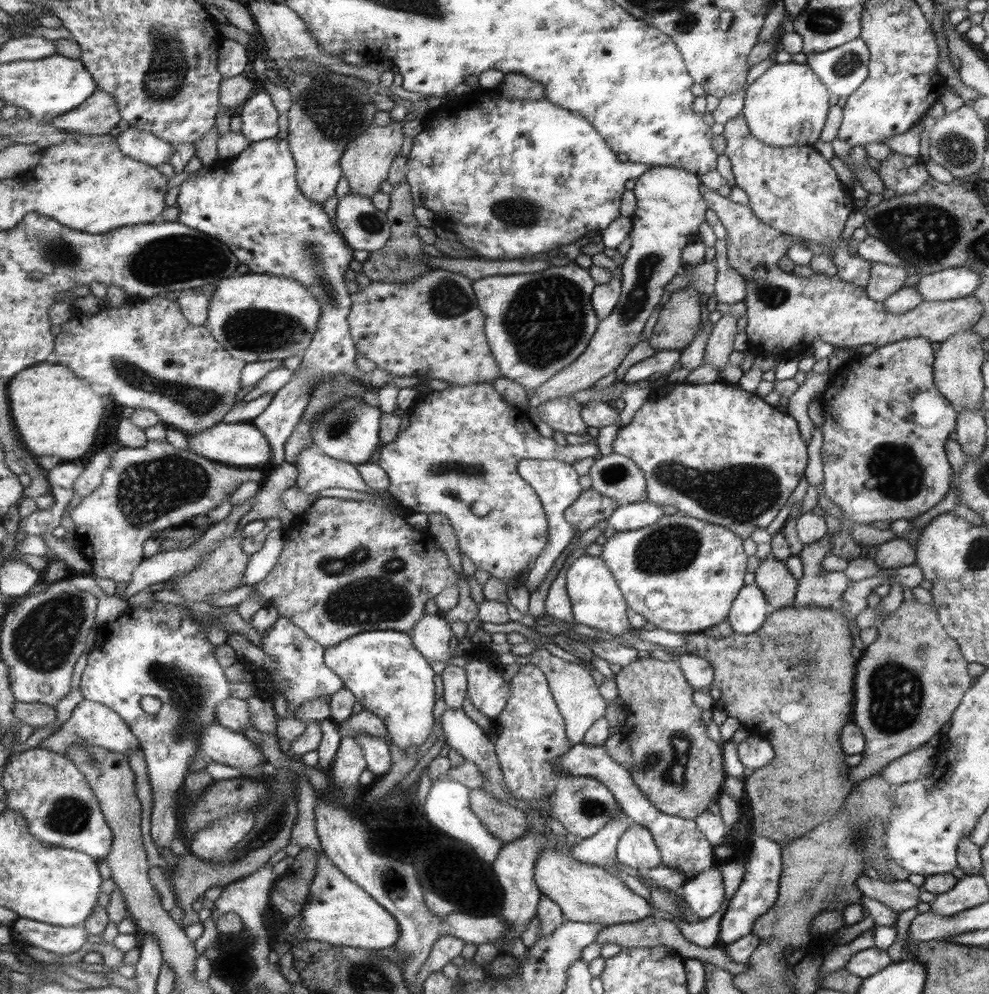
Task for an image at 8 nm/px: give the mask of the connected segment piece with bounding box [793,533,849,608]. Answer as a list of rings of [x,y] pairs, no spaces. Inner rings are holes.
[[[826,533],[819,540],[804,545],[797,555],[801,560],[802,577],[794,594],[794,607],[831,608],[848,587],[849,580],[842,571],[828,571],[820,565],[828,553],[830,536]]]

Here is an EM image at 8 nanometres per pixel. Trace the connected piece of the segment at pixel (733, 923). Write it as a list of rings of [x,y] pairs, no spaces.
[[[749,836],[749,856],[745,865],[745,874],[737,892],[725,905],[718,923],[717,945],[728,945],[751,933],[755,920],[763,916],[772,906],[778,896],[778,878],[782,869],[780,859],[781,844],[777,844],[764,836]]]

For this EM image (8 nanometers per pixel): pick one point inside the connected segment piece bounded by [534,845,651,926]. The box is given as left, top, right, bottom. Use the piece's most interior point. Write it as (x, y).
(584, 892)

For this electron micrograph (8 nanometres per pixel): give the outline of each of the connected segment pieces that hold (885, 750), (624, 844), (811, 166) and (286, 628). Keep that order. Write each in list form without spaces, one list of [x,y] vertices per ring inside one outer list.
[[[910,589],[902,590],[901,605],[889,613],[883,626],[876,626],[877,640],[862,649],[857,672],[855,672],[854,723],[865,739],[861,762],[850,768],[848,779],[854,783],[878,774],[889,762],[896,760],[926,744],[931,736],[950,720],[953,712],[971,689],[967,674],[967,662],[961,648],[943,630],[937,611],[929,605],[917,603]]]
[[[632,822],[632,825],[619,837],[616,862],[644,871],[659,865],[662,856],[650,831]]]
[[[742,113],[725,122],[722,136],[726,141],[723,155],[731,164],[734,186],[745,192],[754,215],[783,234],[830,248],[830,260],[837,268],[835,276],[842,282],[864,288],[869,281],[869,262],[858,253],[850,254],[848,239],[840,239],[845,218],[855,208],[847,190],[841,190],[837,184],[837,176],[827,161],[806,145],[766,146],[750,134]]]
[[[278,616],[271,624],[271,628],[254,640],[261,652],[265,653],[275,663],[275,668],[269,672],[251,662],[244,662],[237,658],[243,669],[241,683],[247,684],[261,698],[275,697],[279,695],[284,698],[289,708],[298,708],[308,700],[319,699],[319,696],[331,696],[335,690],[341,688],[341,679],[325,663],[325,650],[315,643],[299,627],[294,626],[287,618]]]

